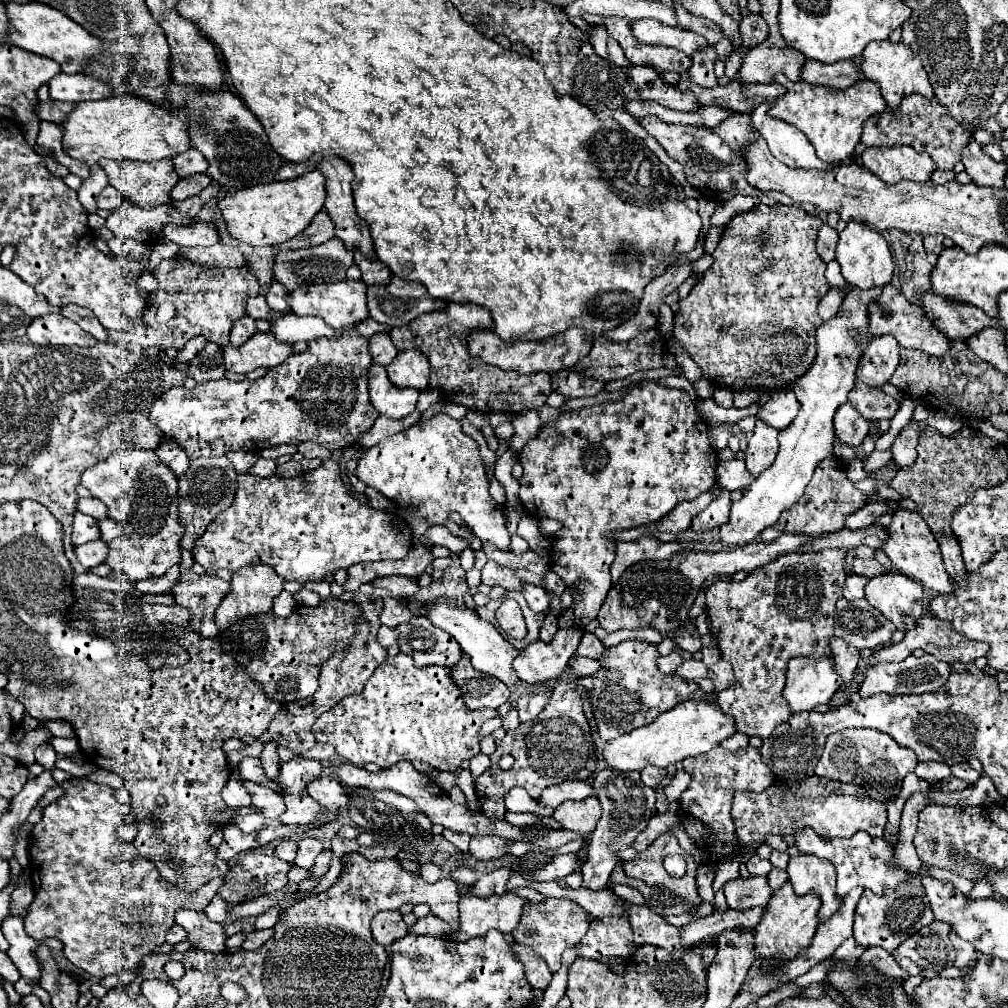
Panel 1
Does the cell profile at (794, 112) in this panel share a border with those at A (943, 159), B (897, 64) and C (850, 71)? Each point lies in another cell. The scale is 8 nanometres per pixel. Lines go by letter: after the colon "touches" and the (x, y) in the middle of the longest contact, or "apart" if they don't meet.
A: touches (867, 120)
B: touches (879, 88)
C: touches (828, 86)

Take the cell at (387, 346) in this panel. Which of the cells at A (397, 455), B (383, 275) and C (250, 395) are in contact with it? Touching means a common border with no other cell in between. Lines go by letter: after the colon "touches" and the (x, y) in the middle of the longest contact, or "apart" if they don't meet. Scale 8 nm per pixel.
A: apart
B: apart
C: touches (368, 351)

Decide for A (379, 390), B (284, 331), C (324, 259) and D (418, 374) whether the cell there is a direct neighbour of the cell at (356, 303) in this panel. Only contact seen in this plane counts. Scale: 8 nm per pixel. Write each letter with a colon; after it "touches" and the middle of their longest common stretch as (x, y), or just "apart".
A: apart
B: touches (317, 317)
C: touches (317, 283)
D: apart

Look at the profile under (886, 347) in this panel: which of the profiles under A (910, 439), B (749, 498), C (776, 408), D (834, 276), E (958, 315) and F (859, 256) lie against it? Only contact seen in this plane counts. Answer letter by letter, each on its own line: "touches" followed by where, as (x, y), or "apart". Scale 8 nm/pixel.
A: apart
B: touches (859, 357)
C: apart
D: apart
E: apart
F: apart

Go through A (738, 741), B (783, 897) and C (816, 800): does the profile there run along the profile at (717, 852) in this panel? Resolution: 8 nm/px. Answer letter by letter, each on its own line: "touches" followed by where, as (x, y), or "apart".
A: touches (733, 750)
B: apart
C: touches (731, 807)

